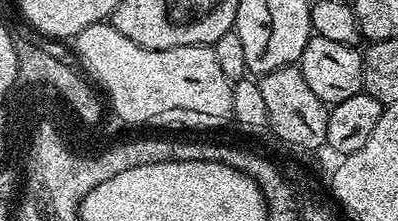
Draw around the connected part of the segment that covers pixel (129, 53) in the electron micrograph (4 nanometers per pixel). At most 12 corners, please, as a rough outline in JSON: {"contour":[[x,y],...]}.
{"contour":[[109,22],[75,37],[125,124],[232,117],[212,47],[147,50]]}

